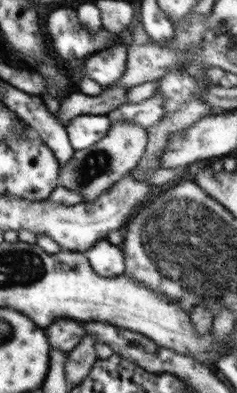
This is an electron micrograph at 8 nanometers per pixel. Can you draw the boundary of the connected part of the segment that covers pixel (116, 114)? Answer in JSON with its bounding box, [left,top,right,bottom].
[107,94,166,129]

